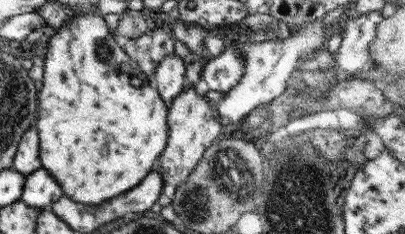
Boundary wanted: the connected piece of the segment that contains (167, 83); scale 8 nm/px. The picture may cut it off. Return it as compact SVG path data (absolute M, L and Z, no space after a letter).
M172 53L172 55L166 55L164 59L160 59L160 63L156 65L156 69L152 73L155 81L154 87L160 95L160 99L167 105L182 91L182 87L186 83L184 69L182 59Z

